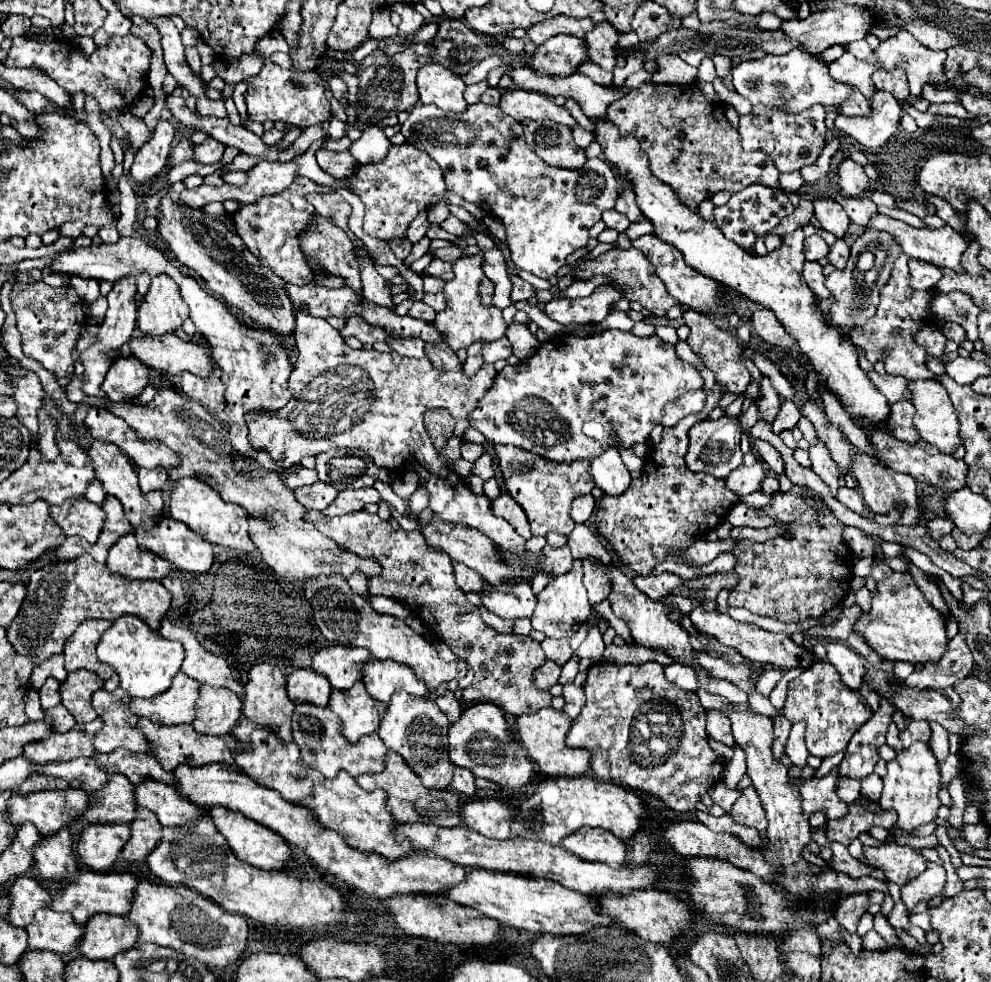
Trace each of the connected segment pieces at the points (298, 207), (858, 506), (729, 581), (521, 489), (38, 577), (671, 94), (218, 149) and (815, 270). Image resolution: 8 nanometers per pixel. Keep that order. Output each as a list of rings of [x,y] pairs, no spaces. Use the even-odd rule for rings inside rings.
[[[296,178],[286,190],[282,190],[276,196],[264,196],[254,204],[244,204],[236,214],[234,214],[234,222],[236,222],[236,234],[244,240],[244,244],[250,248],[250,252],[254,252],[260,262],[264,266],[270,266],[274,270],[274,274],[278,274],[280,278],[284,278],[284,282],[290,284],[308,284],[312,282],[312,274],[302,258],[302,250],[300,250],[300,242],[298,242],[298,234],[302,230],[306,230],[310,216],[314,214],[314,206],[310,202],[306,202],[306,194],[308,192],[330,192],[332,188],[338,188],[344,184],[334,184],[334,186],[318,186],[308,178]]]
[[[840,488],[838,490],[838,500],[848,506],[850,510],[854,510],[856,514],[862,514],[864,512],[864,502],[862,502],[862,496],[858,494],[856,488]]]
[[[716,572],[716,574],[710,574],[710,576],[702,576],[702,578],[694,578],[694,580],[688,580],[686,586],[682,588],[676,588],[672,594],[678,594],[678,596],[688,596],[690,598],[690,590],[692,588],[702,588],[704,590],[704,600],[702,604],[706,606],[706,610],[714,610],[716,608],[716,594],[722,590],[722,588],[728,588],[732,590],[738,582],[738,576],[734,572]]]
[[[496,446],[496,456],[500,460],[502,476],[504,476],[504,488],[514,496],[530,522],[530,530],[534,536],[546,536],[548,532],[558,532],[568,536],[574,530],[574,520],[570,516],[570,504],[576,496],[590,494],[596,486],[594,480],[588,474],[590,462],[570,462],[570,464],[558,464],[550,462],[538,454],[530,454],[528,450],[522,450],[518,446]],[[512,468],[524,468],[514,480],[512,480]]]
[[[82,554],[76,560],[52,562],[30,576],[22,610],[18,612],[18,618],[14,618],[14,622],[8,626],[8,640],[20,654],[30,656],[34,664],[42,664],[50,656],[62,654],[64,642],[76,632],[80,622],[88,618],[114,620],[114,618],[120,618],[122,614],[136,614],[144,622],[148,622],[152,630],[158,632],[162,618],[170,612],[170,608],[172,608],[172,594],[158,580],[126,580],[118,572],[110,572],[106,564],[96,562],[90,554]]]
[[[646,82],[640,88],[630,90],[620,100],[612,102],[608,106],[608,120],[624,134],[634,136],[640,140],[642,150],[648,154],[650,170],[652,174],[666,182],[680,198],[680,202],[690,208],[698,210],[698,204],[702,200],[712,198],[718,192],[730,192],[736,194],[738,190],[750,186],[750,184],[764,184],[771,188],[778,187],[780,172],[772,163],[770,154],[764,150],[756,152],[744,152],[740,144],[740,132],[734,128],[724,112],[724,104],[720,102],[718,94],[714,92],[714,86],[710,82],[692,82],[686,86],[680,84],[652,84]]]
[[[208,138],[204,144],[194,148],[194,160],[202,162],[202,164],[218,162],[222,158],[222,154],[224,154],[224,148],[226,146],[222,146],[222,142],[218,142],[214,138]]]
[[[806,262],[802,276],[806,278],[806,284],[814,290],[814,294],[818,294],[818,298],[830,298],[830,290],[824,286],[826,276],[818,262]]]

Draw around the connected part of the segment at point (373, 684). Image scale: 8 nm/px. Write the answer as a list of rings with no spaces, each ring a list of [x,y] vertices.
[[[372,660],[364,666],[364,686],[374,700],[384,704],[390,702],[396,690],[406,690],[412,696],[430,700],[430,690],[414,674],[414,670],[392,660]]]

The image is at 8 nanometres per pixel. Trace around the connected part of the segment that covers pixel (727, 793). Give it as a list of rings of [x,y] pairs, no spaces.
[[[716,782],[716,786],[710,788],[708,794],[710,794],[710,798],[714,800],[714,804],[722,806],[726,812],[730,812],[730,808],[734,806],[734,802],[740,798],[740,792],[726,788],[724,782]]]

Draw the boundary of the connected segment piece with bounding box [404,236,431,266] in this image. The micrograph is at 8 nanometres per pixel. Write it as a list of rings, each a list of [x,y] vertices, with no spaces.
[[[424,236],[420,242],[416,242],[414,244],[414,248],[412,248],[412,252],[410,252],[410,256],[404,260],[404,264],[406,266],[410,266],[414,260],[418,260],[418,258],[422,258],[424,254],[426,254],[426,250],[428,250],[428,246],[430,246],[430,238],[428,236]]]

